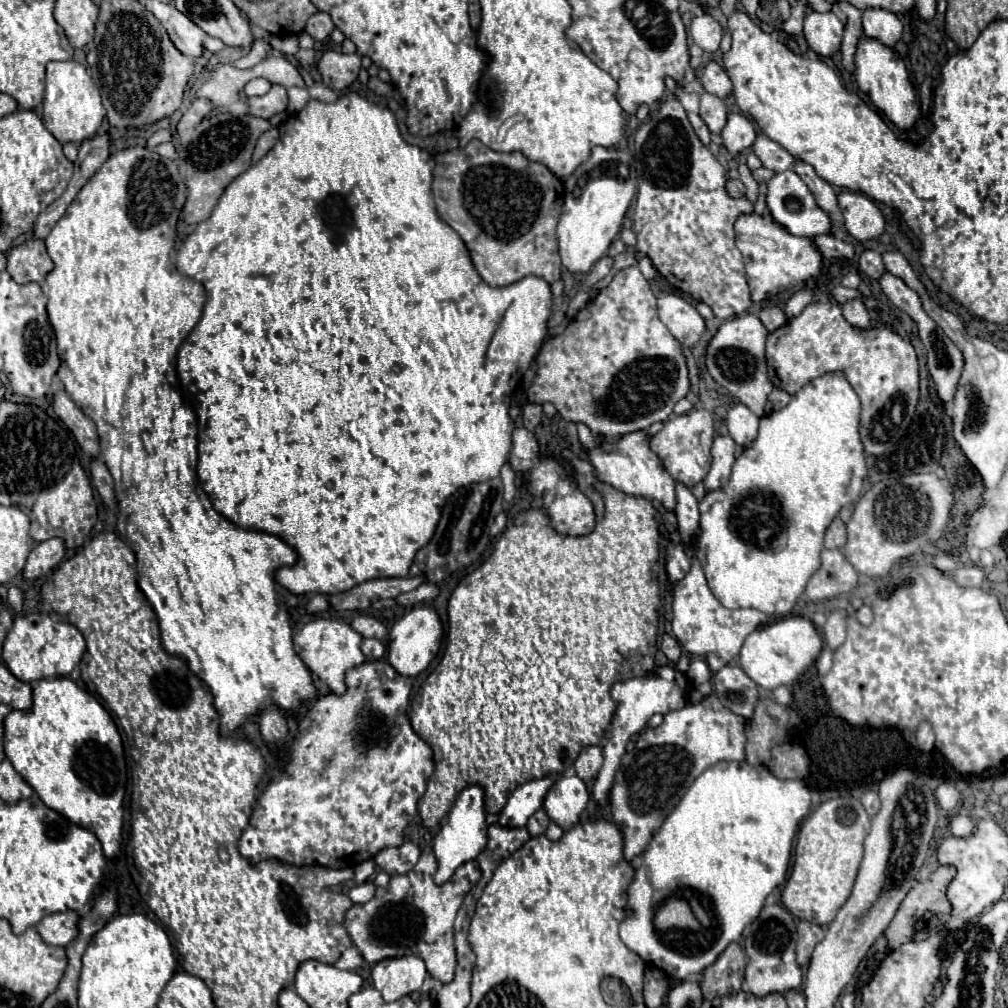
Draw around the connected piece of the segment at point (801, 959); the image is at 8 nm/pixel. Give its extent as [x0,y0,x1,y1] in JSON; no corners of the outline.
[797,922,825,970]

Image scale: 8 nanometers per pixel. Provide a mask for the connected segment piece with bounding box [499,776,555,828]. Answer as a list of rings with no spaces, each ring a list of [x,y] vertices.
[[[543,776],[531,782],[525,782],[523,786],[519,786],[507,800],[505,808],[499,814],[499,824],[501,826],[525,826],[529,816],[535,814],[541,806],[543,806],[543,798],[547,794],[547,790],[553,786],[553,778],[551,776]]]

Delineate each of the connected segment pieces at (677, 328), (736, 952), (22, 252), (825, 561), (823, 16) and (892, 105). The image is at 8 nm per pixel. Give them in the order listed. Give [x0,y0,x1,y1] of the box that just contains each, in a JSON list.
[[657,294,705,346],[701,944,745,1000],[7,238,53,284],[805,550,857,600],[803,12,843,56],[855,36,919,130]]

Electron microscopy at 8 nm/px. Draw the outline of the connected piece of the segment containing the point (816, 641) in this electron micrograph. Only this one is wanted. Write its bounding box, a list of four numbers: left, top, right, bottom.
[741,616,823,690]

